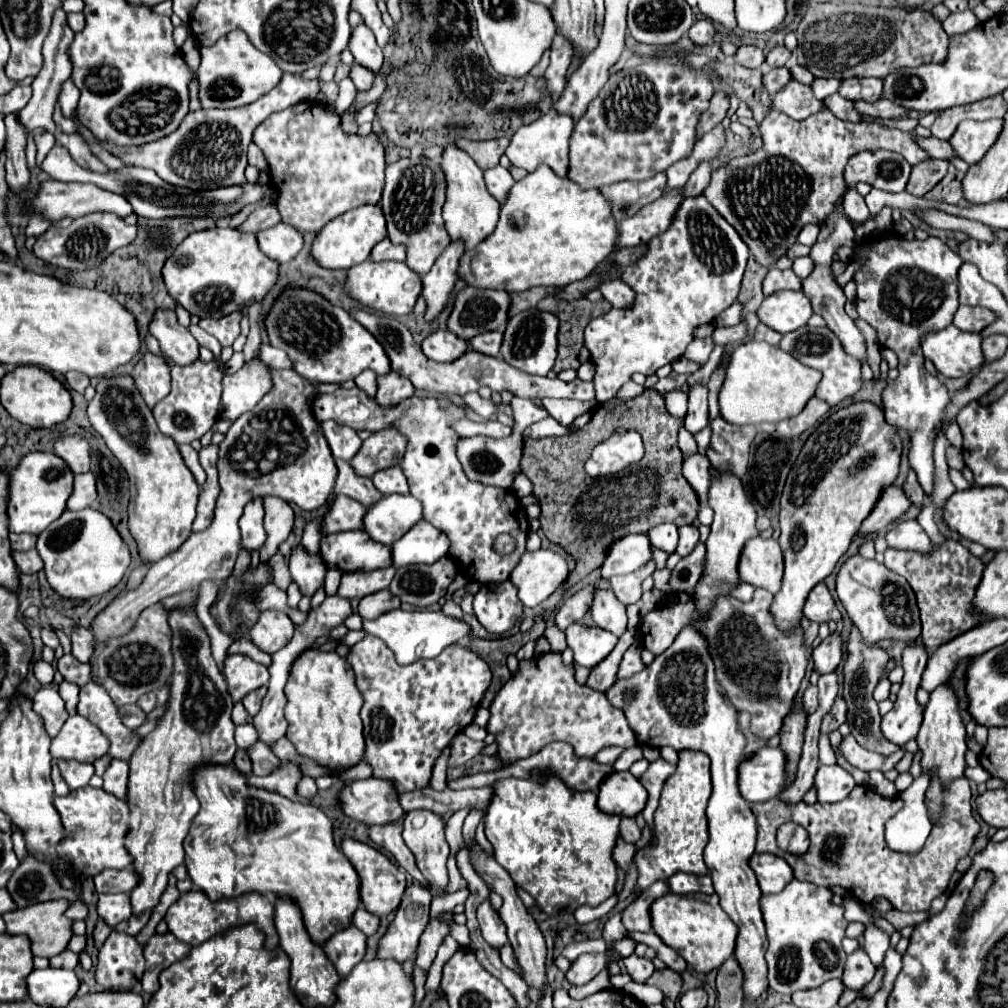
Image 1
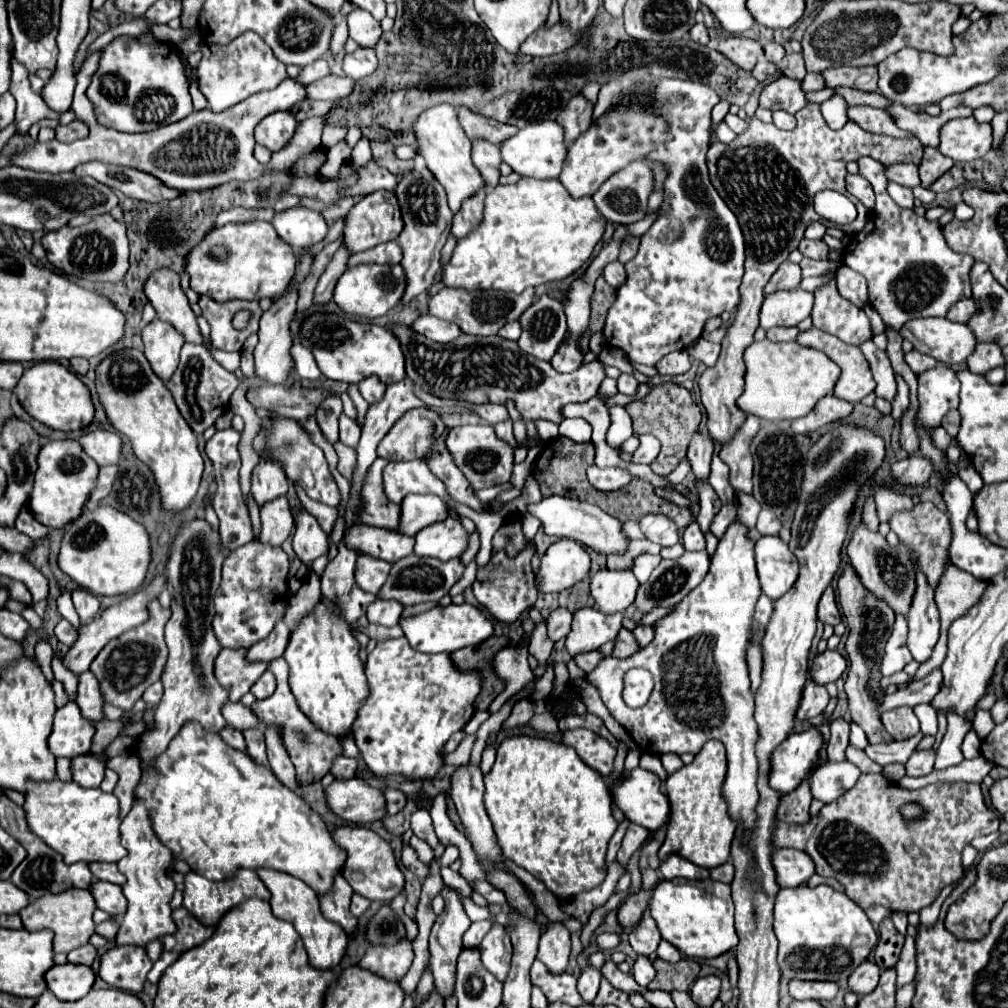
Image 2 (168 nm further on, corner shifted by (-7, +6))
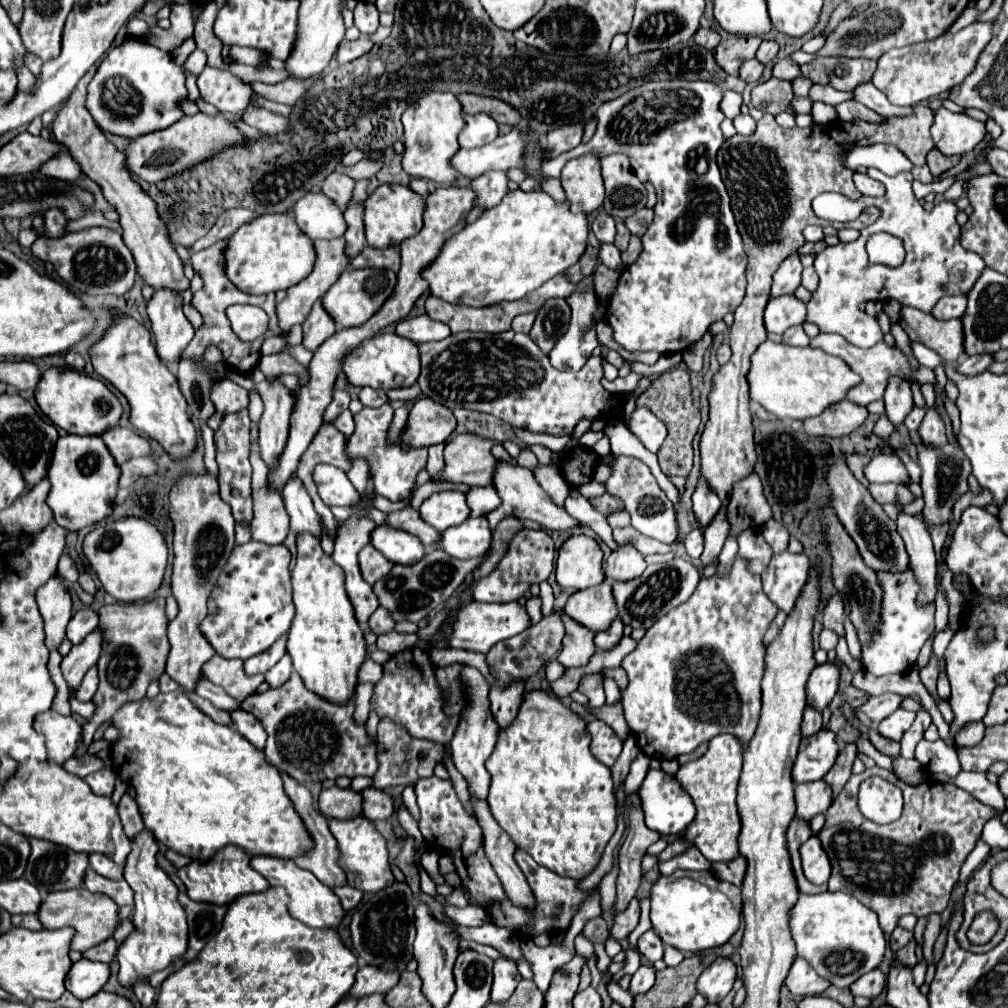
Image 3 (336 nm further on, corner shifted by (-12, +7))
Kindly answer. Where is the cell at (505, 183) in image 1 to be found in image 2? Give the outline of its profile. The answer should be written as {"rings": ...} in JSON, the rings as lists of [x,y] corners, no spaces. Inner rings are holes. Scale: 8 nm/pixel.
{"rings":[[[474,139],[472,141],[472,163],[476,165],[476,169],[480,171],[484,181],[488,181],[490,187],[498,185],[498,179],[500,179],[498,145],[494,145],[486,139]]]}

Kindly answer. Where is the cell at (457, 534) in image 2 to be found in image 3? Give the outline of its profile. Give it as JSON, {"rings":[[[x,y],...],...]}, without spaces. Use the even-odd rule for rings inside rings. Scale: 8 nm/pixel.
{"rings":[[[469,518],[463,524],[441,532],[441,540],[437,540],[437,550],[461,560],[481,556],[489,546],[491,534],[487,518]]]}

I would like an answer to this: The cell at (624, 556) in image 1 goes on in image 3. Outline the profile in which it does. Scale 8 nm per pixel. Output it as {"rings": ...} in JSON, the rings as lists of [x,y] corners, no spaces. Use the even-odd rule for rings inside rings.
{"rings":[[[499,460],[499,466],[497,466],[497,470],[495,470],[493,482],[495,482],[497,494],[501,496],[503,504],[501,504],[499,508],[495,508],[493,512],[487,514],[487,520],[489,520],[489,526],[491,526],[491,534],[495,532],[497,524],[499,524],[505,516],[517,516],[517,518],[521,518],[521,520],[529,518],[529,520],[539,522],[543,528],[553,530],[553,532],[557,532],[557,530],[573,530],[573,528],[581,526],[579,520],[575,520],[575,518],[571,518],[571,516],[567,514],[565,506],[557,506],[557,504],[551,500],[551,496],[537,484],[537,480],[533,478],[533,474],[531,474],[529,468],[511,466],[511,464],[505,464],[505,462]]]}

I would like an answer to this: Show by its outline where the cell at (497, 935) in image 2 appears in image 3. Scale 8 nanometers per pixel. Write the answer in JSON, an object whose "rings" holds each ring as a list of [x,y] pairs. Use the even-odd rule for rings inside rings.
{"rings":[[[501,956],[493,964],[493,990],[491,990],[491,1002],[505,1002],[517,984],[521,982],[521,974],[517,972],[517,966],[513,960]]]}

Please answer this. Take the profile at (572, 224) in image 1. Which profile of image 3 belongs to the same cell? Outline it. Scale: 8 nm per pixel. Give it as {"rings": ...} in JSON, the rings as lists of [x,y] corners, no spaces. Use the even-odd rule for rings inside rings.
{"rings":[[[511,190],[505,194],[501,204],[485,210],[473,224],[465,226],[457,236],[451,236],[437,260],[425,270],[425,278],[429,282],[429,290],[433,296],[443,298],[453,304],[467,306],[491,306],[501,300],[521,300],[527,292],[537,290],[553,276],[569,270],[579,262],[587,248],[589,238],[589,222],[585,212],[573,212],[569,202],[557,202],[543,190],[523,192]]]}

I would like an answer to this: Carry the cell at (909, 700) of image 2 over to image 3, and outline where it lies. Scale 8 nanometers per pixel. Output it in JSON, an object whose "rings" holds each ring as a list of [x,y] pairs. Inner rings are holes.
{"rings":[[[881,694],[881,696],[873,696],[867,704],[855,708],[855,712],[869,716],[871,724],[877,724],[883,718],[887,718],[891,712],[901,708],[901,702],[903,702],[903,696],[899,694]]]}

